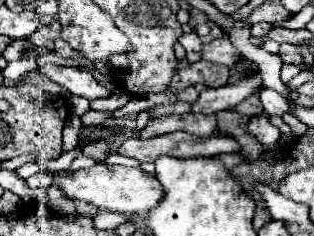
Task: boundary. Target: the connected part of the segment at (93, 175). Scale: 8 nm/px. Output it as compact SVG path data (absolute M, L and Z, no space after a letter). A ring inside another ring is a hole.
M97 163L89 169L79 169L67 175L53 175L53 183L59 185L63 195L73 201L85 201L97 209L107 209L107 211L117 211L117 213L145 213L151 207L159 203L163 197L161 183L145 173L141 167L121 167L121 165L103 165Z

